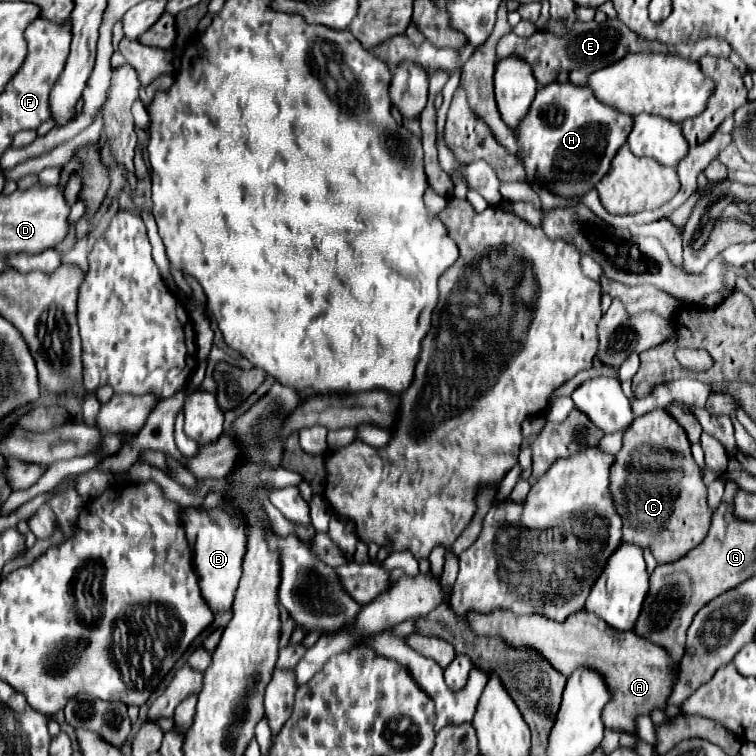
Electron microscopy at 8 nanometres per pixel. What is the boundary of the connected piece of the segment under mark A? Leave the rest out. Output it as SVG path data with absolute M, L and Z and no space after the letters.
M586 609L572 613L566 621L554 621L542 613L532 613L518 617L512 611L490 611L476 613L470 611L464 615L470 629L476 635L496 635L502 637L512 647L524 647L538 651L556 671L564 677L570 677L578 667L588 667L602 671L602 677L610 691L610 701L602 709L602 719L608 729L634 733L634 717L648 715L652 709L666 707L666 695L674 681L674 663L666 651L652 641L636 635L634 631L618 631L606 621L598 619Z

